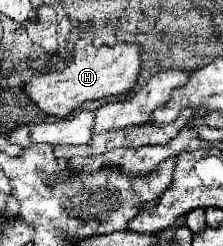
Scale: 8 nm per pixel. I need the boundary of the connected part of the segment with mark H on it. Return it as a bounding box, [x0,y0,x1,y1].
[24,39,142,117]

